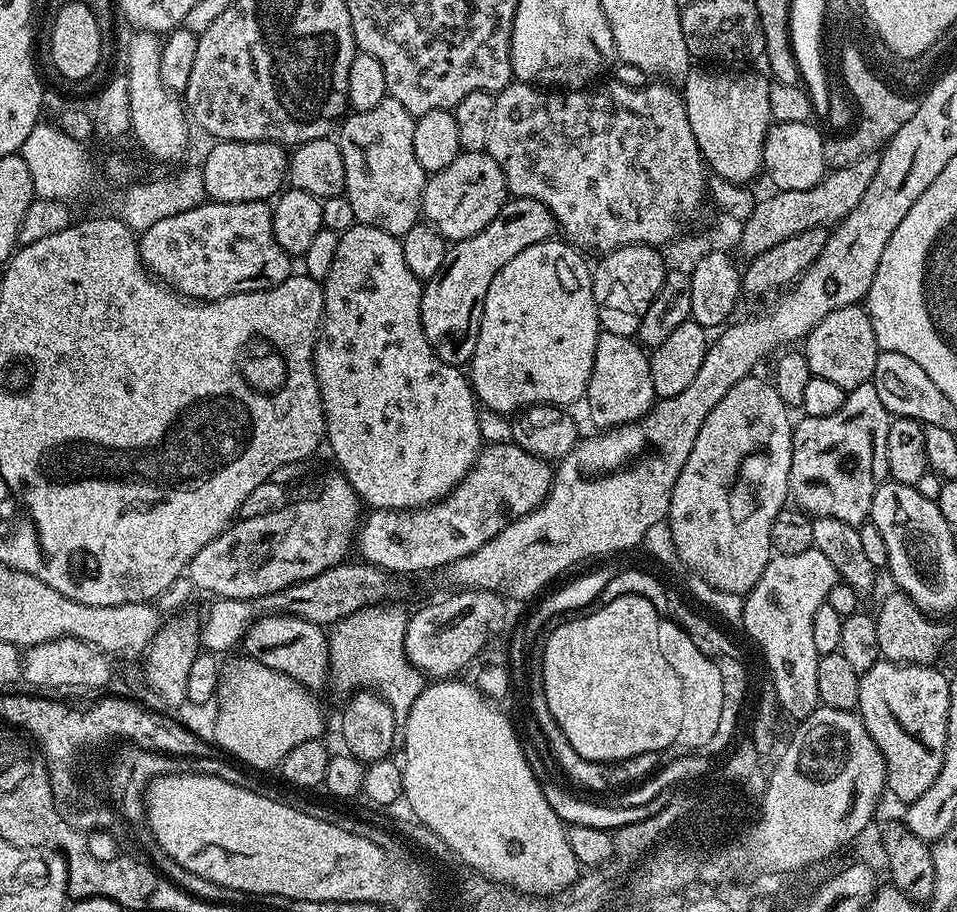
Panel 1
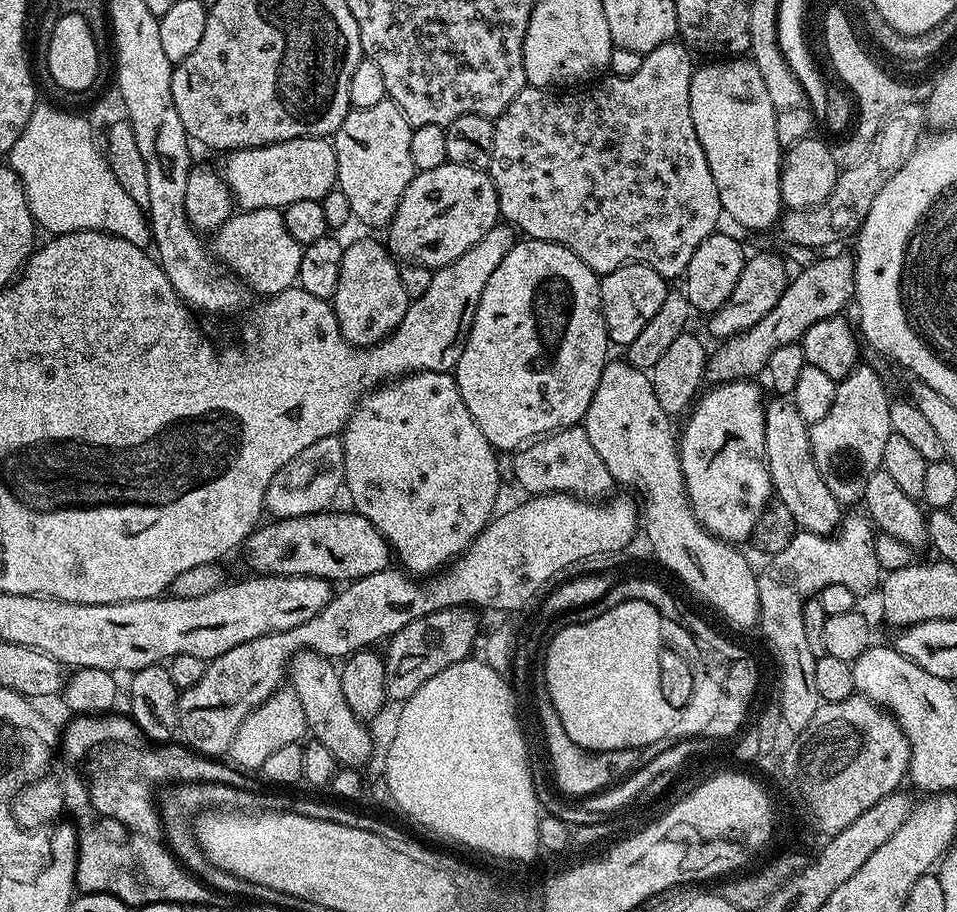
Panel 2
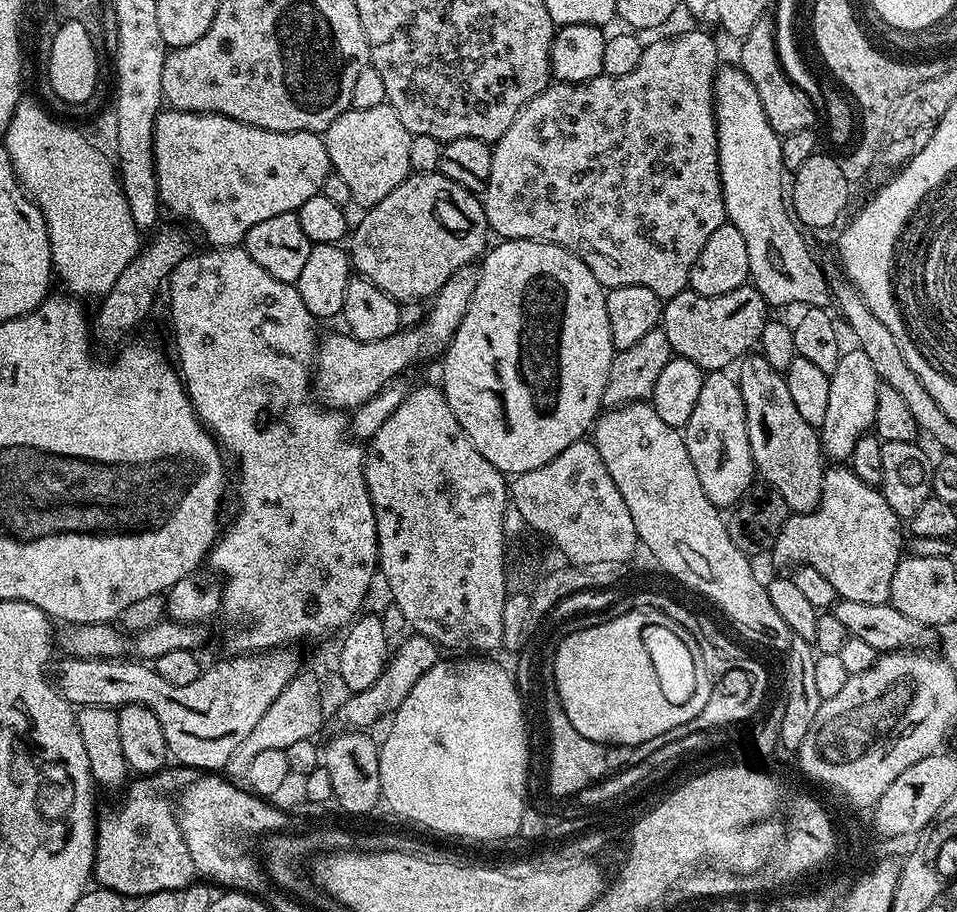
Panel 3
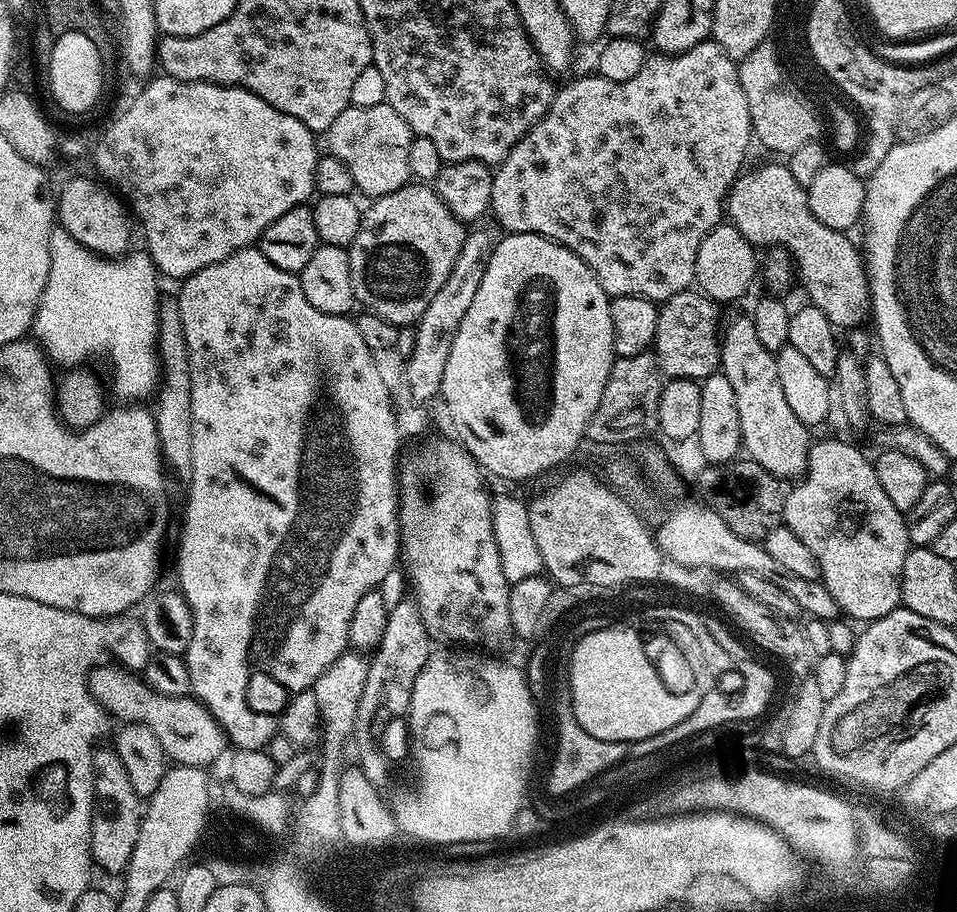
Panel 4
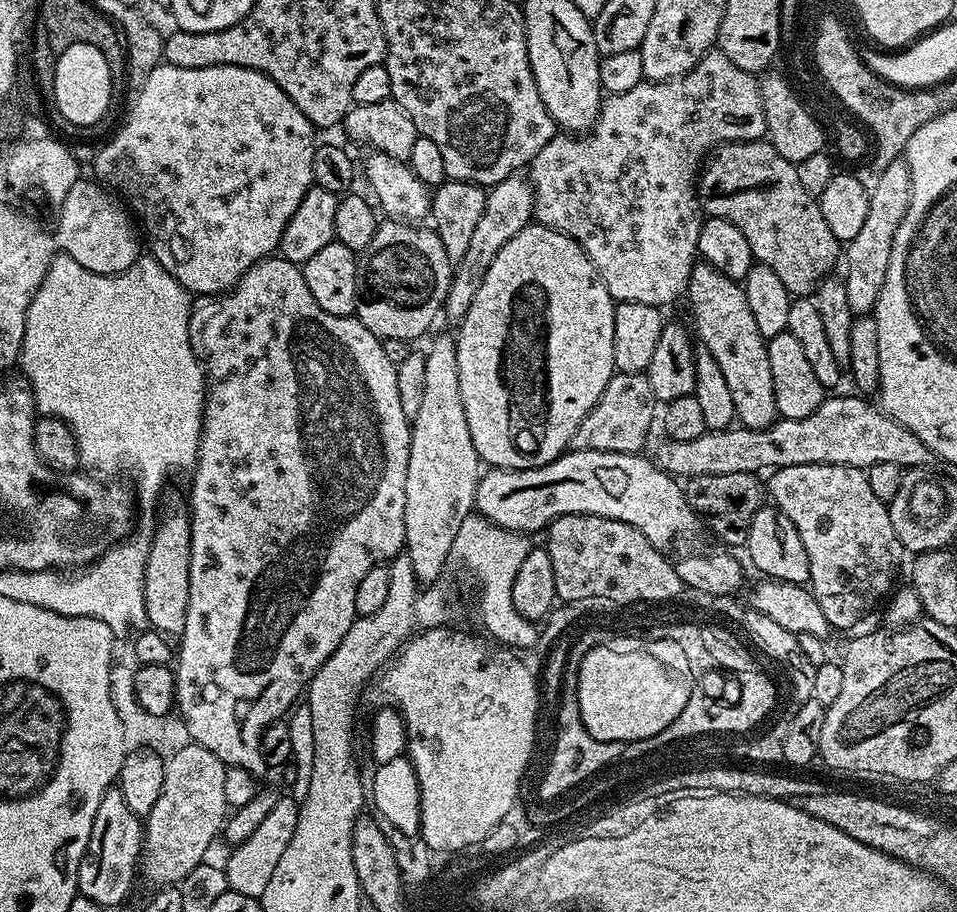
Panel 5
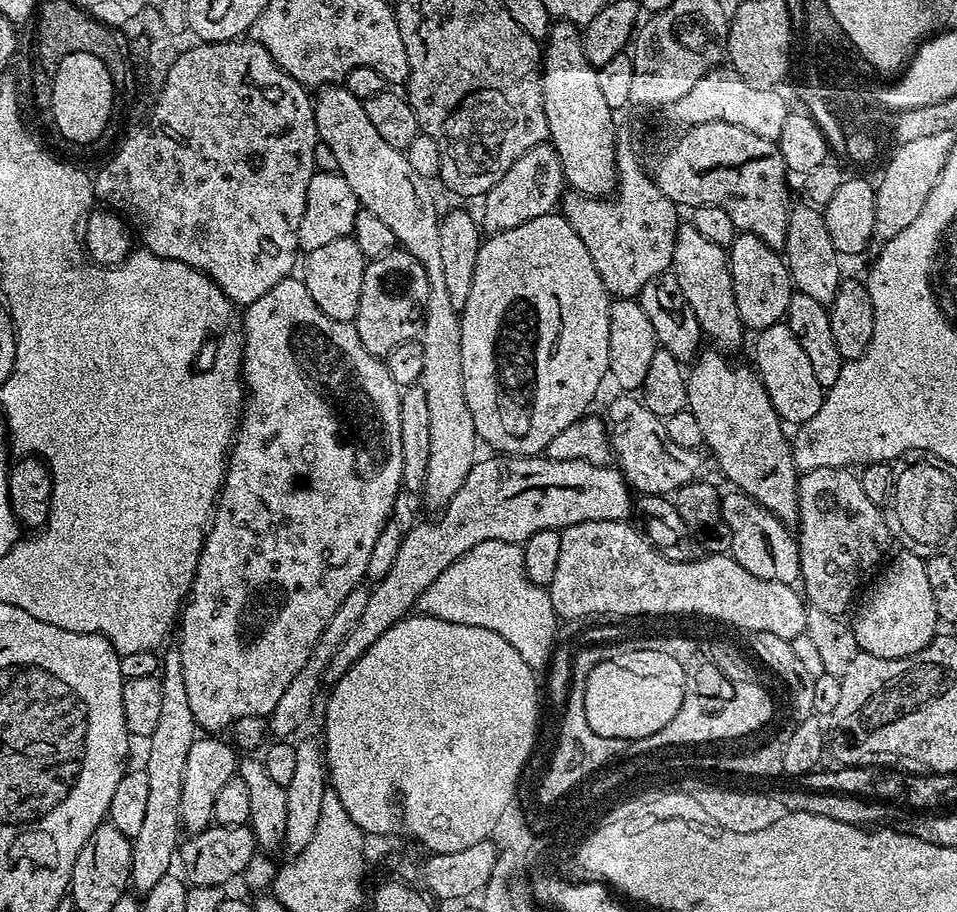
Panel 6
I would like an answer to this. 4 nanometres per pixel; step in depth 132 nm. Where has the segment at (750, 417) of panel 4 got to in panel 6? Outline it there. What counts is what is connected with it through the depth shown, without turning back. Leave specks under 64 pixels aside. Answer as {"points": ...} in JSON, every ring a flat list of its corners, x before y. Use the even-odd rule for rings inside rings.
{"points":[[684,222,676,233,671,271,676,273,682,290,686,293,686,302,698,318,700,331,713,340,717,349,732,354,732,351,744,340,746,329,738,314,738,302,734,298,732,271,728,268,728,253,725,245,710,242,692,223]]}

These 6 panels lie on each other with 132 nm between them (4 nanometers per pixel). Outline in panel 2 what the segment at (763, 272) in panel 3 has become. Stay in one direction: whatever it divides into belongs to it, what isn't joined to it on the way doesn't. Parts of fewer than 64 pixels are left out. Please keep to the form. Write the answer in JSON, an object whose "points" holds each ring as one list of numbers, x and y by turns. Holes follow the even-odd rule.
{"points":[[735,57,735,58,724,58,721,60,714,60,711,62,704,63,706,65,700,67,700,65,693,71,693,74,691,76,691,82,690,82,690,114,691,118,694,121,694,130,696,135,698,135,698,140,700,143,702,143,703,152,706,154,706,160,707,165,710,166,711,174,714,177,714,184,716,185,718,189,718,196,719,196,719,202,720,207,723,210,723,213,728,217,728,215,736,220,738,223,742,224,744,227,750,229,750,230,766,230,770,227,772,229,779,223,779,219,783,213,784,207,783,207,783,200,781,198,781,180,780,180,780,169,783,165,783,151,781,149,780,143,778,142,778,136,777,136,777,120,776,120,776,113,777,108,773,106,773,102,770,99,770,94,767,93,767,87,763,83,763,77,762,73,759,71,758,66,753,64,752,60,747,57]]}

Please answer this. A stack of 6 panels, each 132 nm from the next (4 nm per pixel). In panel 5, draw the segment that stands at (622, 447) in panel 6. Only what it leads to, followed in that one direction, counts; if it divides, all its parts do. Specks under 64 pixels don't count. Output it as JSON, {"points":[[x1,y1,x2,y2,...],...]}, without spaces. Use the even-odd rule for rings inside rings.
{"points":[[829,395,814,410,814,414,806,414,801,420,777,419,776,423,768,428,745,428,733,426,719,430,703,432,698,438,690,442,681,440,661,439,661,444,656,448,654,463,664,472,677,478,691,478,702,474,738,474,739,472,763,473,763,468,775,470,786,466,806,466,807,464,841,464,855,468,868,469,878,462,894,462,901,470,905,468,922,468,933,463,932,452,918,438,918,434,902,426,894,418,890,418,875,403,867,404,865,397,832,396]]}

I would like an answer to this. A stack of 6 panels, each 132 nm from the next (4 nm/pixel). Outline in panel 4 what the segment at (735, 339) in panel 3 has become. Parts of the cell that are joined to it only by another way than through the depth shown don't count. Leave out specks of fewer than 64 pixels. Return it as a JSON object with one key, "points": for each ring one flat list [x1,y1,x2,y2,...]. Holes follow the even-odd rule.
{"points":[[699,290,674,294,658,308,656,337,652,348,656,365,668,380,702,381,720,368,721,305]]}

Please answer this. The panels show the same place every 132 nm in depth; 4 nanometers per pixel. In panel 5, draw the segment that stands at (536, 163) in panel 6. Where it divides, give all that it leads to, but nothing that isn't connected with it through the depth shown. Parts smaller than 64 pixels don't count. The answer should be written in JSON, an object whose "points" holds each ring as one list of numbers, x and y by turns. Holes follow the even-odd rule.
{"points":[[520,176,508,177,503,182,493,185,488,192,486,207,482,212,472,239,466,250,465,257,456,262,451,278,450,290,444,299,443,313,453,322,462,320,474,300,485,277,486,270,498,254,498,250,514,236,531,223,533,194,531,183]]}

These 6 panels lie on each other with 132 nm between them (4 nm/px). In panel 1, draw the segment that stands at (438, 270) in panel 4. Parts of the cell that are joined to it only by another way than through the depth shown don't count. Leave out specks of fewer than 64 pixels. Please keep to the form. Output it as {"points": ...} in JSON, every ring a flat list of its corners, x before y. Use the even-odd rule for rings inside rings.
{"points":[[461,151,460,155,454,158,454,162,450,162,450,166,431,173,425,179,424,193,420,199,420,210,423,219,435,228,445,241,455,242,470,238,474,234,478,234,478,230,490,226,490,222,494,222,494,218,502,210,502,206,508,203,509,199,508,183,498,166,498,162,494,162,494,158,489,156,487,151]]}

